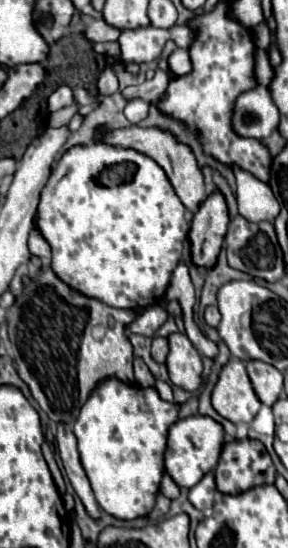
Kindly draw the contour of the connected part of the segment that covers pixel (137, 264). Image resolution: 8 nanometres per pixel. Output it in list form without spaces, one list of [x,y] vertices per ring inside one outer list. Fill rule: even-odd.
[[[102,141],[74,145],[62,155],[42,189],[34,227],[52,247],[54,273],[58,273],[58,277],[62,277],[70,289],[86,293],[86,297],[94,297],[116,309],[148,307],[150,303],[164,297],[172,279],[172,271],[182,257],[182,241],[186,237],[184,205],[174,193],[164,169],[144,153],[102,145]],[[122,163],[134,165],[130,179],[112,179],[110,169]]]

